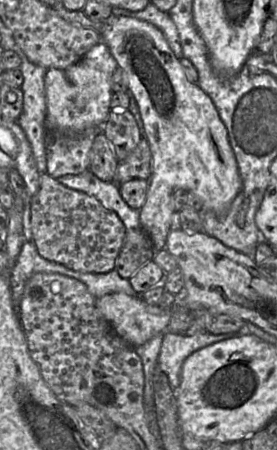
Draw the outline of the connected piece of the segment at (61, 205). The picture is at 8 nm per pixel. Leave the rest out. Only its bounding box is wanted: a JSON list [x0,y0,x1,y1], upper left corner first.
[31,173,126,273]

